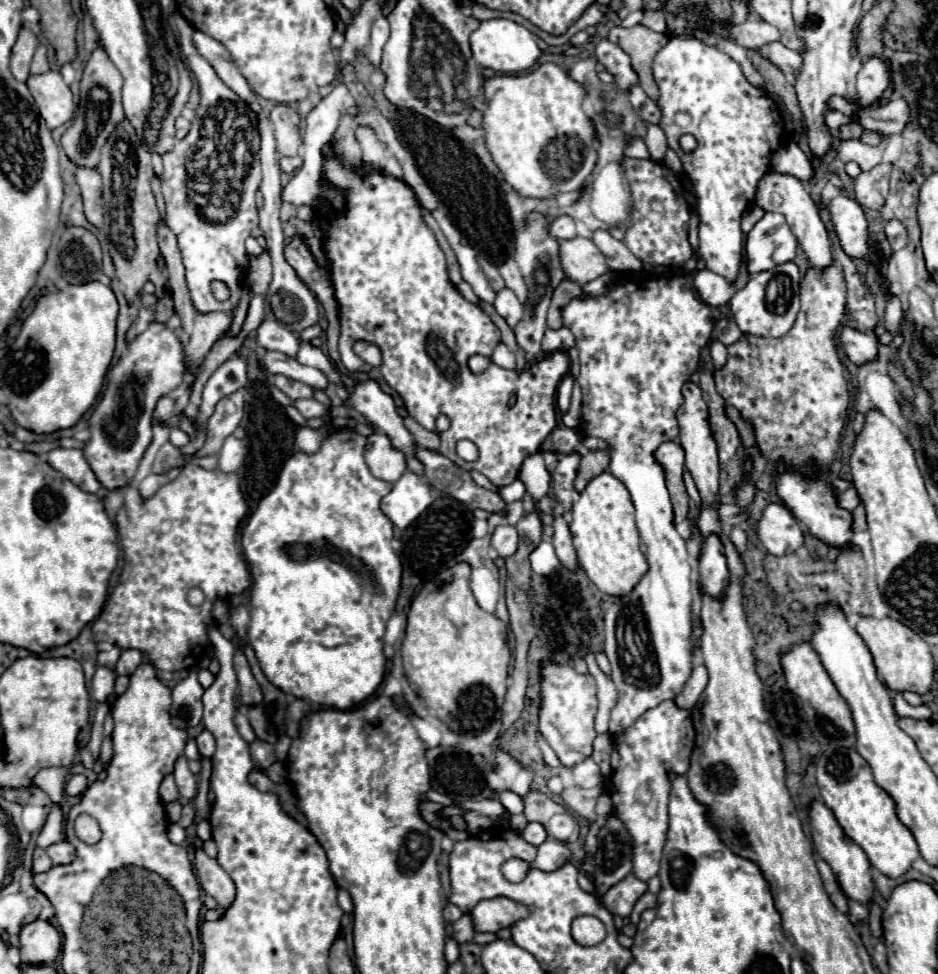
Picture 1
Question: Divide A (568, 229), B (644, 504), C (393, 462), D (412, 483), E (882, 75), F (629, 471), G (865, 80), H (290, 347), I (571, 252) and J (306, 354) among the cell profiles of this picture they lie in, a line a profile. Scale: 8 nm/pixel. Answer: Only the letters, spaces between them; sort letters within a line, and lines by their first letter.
A
B F
C
D
E G
H
I
J

